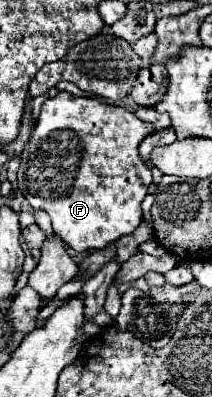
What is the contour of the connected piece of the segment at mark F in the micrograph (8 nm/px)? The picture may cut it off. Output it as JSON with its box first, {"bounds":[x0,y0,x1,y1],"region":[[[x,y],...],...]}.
{"bounds":[17,93,155,253],"region":[[[57,93],[41,107],[35,131],[21,153],[17,173],[19,189],[33,209],[43,209],[51,217],[53,233],[77,253],[103,249],[123,235],[133,233],[141,223],[141,201],[151,185],[151,171],[141,161],[137,147],[143,137],[151,135],[155,127],[135,117],[135,113],[103,103],[95,97],[75,97],[71,93]]]}

